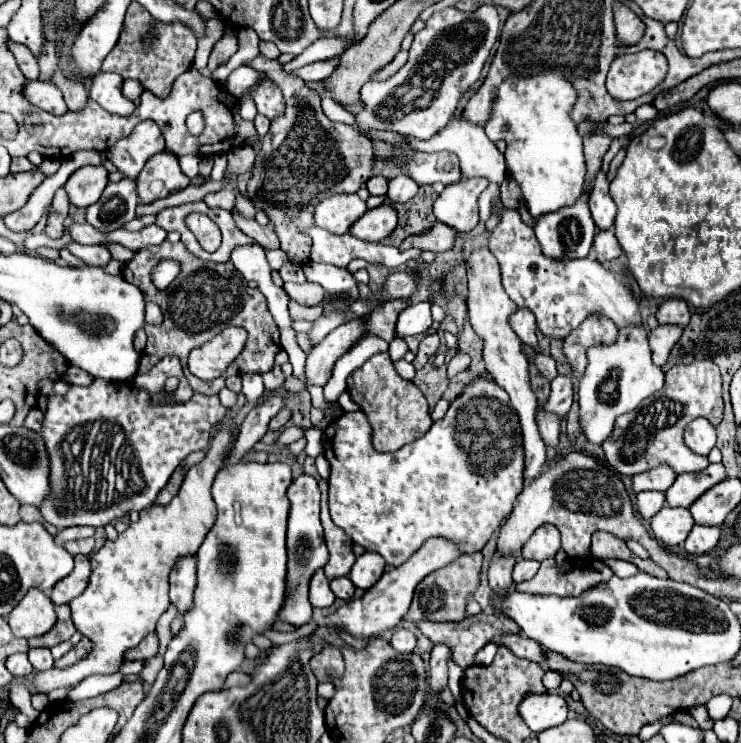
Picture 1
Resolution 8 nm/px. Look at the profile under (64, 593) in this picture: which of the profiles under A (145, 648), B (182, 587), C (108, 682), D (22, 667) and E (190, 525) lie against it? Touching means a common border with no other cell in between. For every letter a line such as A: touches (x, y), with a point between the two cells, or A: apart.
A: apart
B: apart
C: apart
D: apart
E: touches (87, 582)

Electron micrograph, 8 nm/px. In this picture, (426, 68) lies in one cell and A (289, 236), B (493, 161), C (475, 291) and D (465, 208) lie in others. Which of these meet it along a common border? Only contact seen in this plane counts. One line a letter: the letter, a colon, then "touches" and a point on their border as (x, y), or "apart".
A: touches (360, 131)
B: touches (431, 136)
C: apart
D: apart

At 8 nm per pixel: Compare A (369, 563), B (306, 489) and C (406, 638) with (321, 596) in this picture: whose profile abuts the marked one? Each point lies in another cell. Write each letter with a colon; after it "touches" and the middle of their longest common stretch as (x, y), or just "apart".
A: apart
B: touches (308, 587)
C: apart

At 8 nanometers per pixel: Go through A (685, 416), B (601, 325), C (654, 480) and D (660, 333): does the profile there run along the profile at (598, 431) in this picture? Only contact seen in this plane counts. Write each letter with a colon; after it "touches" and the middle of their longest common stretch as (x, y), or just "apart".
A: touches (634, 409)
B: touches (596, 345)
C: apart
D: touches (651, 353)

